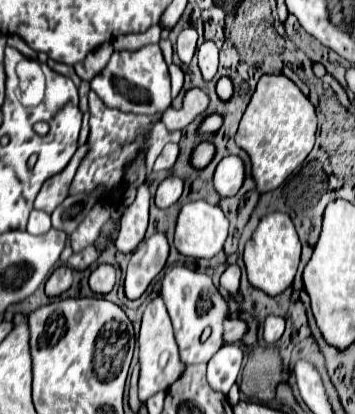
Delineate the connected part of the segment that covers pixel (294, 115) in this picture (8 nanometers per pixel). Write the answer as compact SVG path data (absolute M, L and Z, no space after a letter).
M282 75L260 77L236 133L236 145L242 147L250 157L252 179L258 193L274 191L286 181L288 175L292 175L296 167L304 163L314 147L316 127L318 119L314 105L290 79Z

